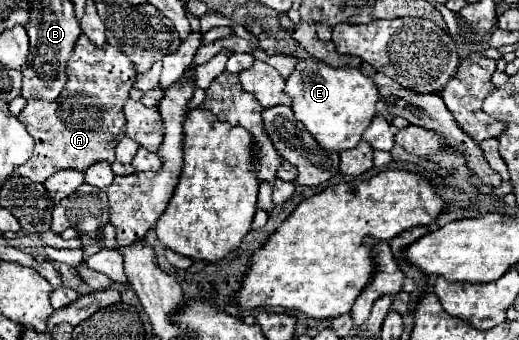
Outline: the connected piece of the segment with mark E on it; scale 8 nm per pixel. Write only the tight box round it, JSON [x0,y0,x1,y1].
[284,58,376,152]

